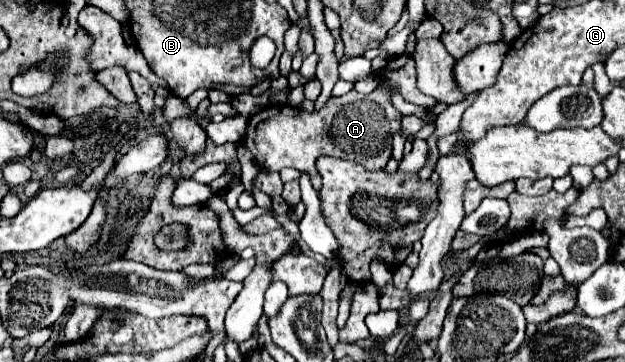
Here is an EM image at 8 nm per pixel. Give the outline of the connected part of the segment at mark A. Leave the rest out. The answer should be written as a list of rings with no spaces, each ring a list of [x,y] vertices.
[[[397,55],[389,59],[387,65],[379,69],[379,73],[381,83],[373,93],[361,95],[357,91],[349,91],[341,97],[331,97],[321,111],[305,113],[303,109],[291,105],[265,107],[263,111],[249,117],[243,145],[253,153],[261,169],[281,171],[283,167],[293,167],[309,173],[315,191],[321,189],[321,177],[315,169],[315,159],[319,155],[349,159],[363,165],[367,171],[385,169],[387,161],[391,159],[393,137],[401,131],[403,119],[403,115],[391,103],[391,93],[397,91],[405,101],[427,108],[435,107],[437,101],[417,89],[415,61],[411,55]]]

